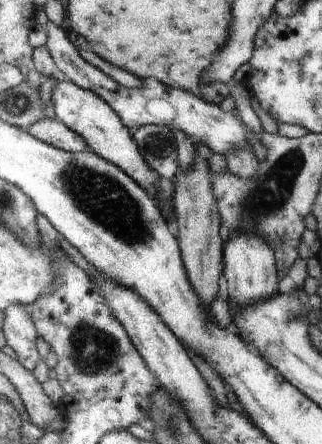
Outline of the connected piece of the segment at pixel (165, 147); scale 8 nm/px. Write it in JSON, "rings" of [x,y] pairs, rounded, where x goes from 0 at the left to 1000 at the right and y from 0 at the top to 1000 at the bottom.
{"rings":[[[450,282],[419,297],[413,311],[429,322],[441,351],[475,378],[475,387],[488,387],[494,399],[534,405],[550,392],[550,378],[556,378],[556,369],[543,365],[543,356],[550,356],[550,329],[543,329],[537,295],[522,286],[500,286],[497,282]]]}

